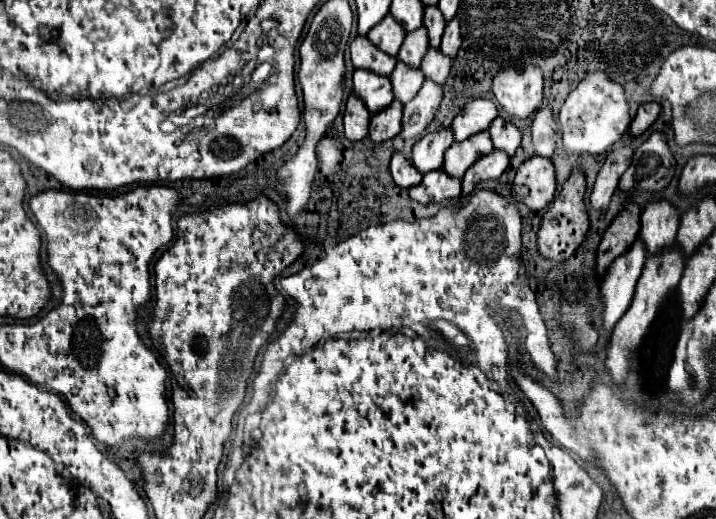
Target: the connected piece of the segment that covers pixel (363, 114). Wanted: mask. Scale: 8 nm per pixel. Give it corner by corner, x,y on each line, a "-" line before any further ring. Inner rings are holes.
350,96
344,112
344,136
350,142
362,140
368,134
368,122
370,122
370,112
362,104
362,100
356,96

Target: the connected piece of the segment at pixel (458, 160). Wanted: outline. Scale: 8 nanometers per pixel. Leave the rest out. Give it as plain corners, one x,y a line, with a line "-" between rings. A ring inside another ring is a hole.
478,132
476,136
470,136
464,142
454,142
444,156
444,170
448,176
462,180
464,172
480,160
480,156
488,156
494,150
490,134
488,132

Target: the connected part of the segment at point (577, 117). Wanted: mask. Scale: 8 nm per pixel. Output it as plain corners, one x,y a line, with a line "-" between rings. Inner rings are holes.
604,72
588,74
578,84
578,88
570,92
564,106
560,108
558,122
560,122
562,146
566,152
598,156
622,138
630,120
632,118
628,114
628,104
626,104
622,86
614,80
610,80

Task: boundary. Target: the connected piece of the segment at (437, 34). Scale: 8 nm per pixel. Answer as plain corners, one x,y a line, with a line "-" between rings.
436,6
424,8
424,28
428,30
430,48
438,48
444,26
446,26
446,22
444,22
444,18
442,18
442,14
440,14
440,10

